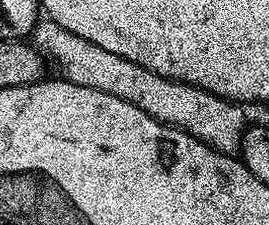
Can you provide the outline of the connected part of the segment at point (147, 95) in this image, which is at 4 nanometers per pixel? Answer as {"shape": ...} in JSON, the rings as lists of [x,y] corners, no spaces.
{"shape":[[[47,17],[37,22],[30,42],[51,66],[53,63],[60,70],[57,71],[59,78],[67,79],[74,85],[86,85],[90,89],[110,93],[110,97],[118,97],[122,101],[130,101],[130,105],[142,109],[142,113],[154,117],[154,121],[166,127],[177,127],[190,137],[210,145],[210,149],[227,155],[239,152],[246,126],[245,108],[241,104],[206,93],[206,89],[198,89],[194,85],[158,77],[158,73],[142,69],[142,65],[134,65],[134,61],[126,61],[126,57],[118,57],[118,53],[110,53],[110,49],[102,49],[102,45],[94,45],[94,41],[86,41],[62,29]]]}

